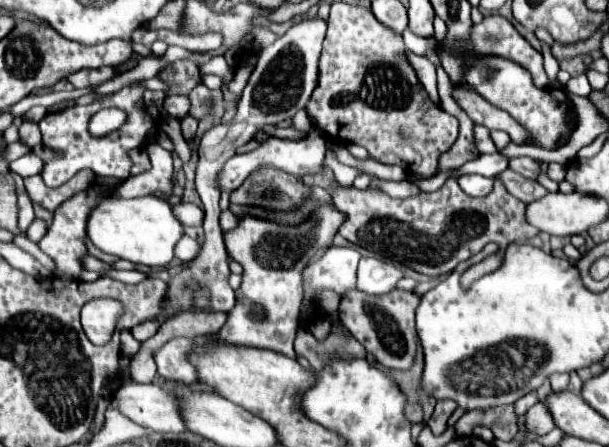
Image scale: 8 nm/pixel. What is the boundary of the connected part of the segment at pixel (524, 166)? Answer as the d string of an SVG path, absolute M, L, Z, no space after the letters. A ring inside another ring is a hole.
M515 157L509 161L509 167L527 179L537 179L541 175L541 163L531 157Z

